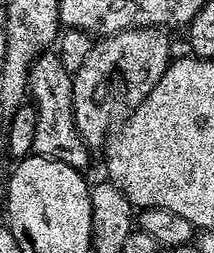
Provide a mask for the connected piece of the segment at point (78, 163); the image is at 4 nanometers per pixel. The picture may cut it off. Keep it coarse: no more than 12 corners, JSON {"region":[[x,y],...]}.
{"region":[[56,51],[29,68],[33,152],[85,170],[73,77]]}

